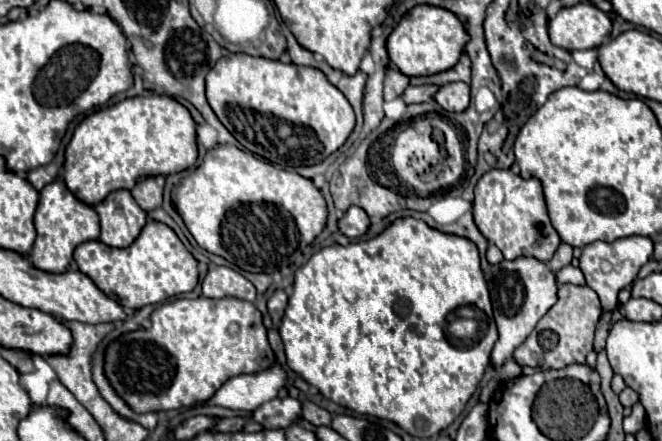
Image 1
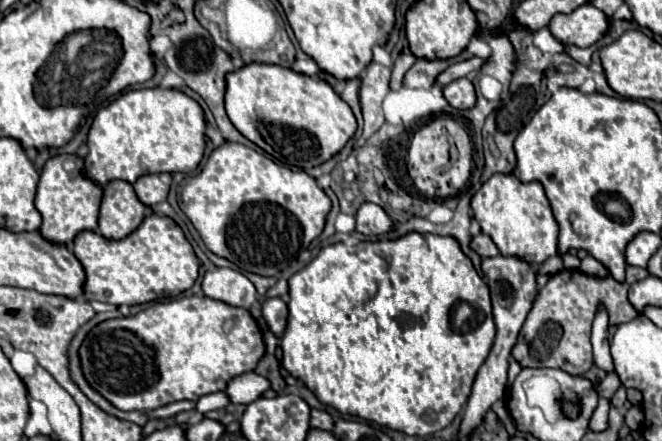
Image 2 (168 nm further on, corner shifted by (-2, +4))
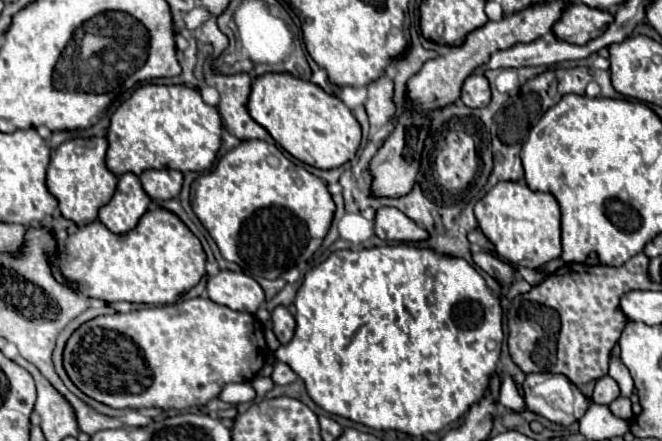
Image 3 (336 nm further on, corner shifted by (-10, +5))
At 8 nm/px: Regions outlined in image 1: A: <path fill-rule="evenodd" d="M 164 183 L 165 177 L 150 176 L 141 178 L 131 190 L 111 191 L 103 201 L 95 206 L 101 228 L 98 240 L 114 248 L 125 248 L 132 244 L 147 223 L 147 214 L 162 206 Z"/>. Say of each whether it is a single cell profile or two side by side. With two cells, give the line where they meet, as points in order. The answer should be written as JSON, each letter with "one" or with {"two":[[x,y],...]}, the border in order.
{"A":{"two":[[130,190],[129,193],[146,214]]}}

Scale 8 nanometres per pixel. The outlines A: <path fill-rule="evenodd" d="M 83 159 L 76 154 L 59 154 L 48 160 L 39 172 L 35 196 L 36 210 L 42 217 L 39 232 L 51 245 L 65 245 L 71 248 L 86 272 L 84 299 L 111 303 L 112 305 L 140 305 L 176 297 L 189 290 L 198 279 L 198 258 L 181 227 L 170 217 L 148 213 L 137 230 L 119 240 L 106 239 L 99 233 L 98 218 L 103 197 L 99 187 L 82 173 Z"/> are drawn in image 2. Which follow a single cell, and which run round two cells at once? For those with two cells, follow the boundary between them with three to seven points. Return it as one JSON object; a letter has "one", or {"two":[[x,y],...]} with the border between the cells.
{"A":{"two":[[98,232],[82,230],[73,239],[70,247]]}}

